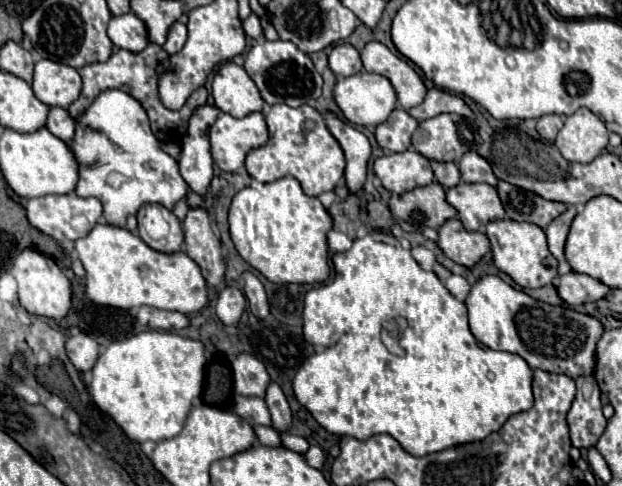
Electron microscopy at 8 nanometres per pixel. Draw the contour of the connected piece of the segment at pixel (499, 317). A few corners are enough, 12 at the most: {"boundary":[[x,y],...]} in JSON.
{"boundary":[[498,276],[466,298],[470,332],[530,368],[594,372],[596,318]]}

